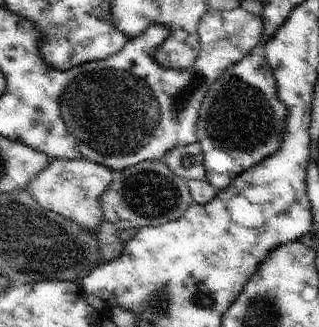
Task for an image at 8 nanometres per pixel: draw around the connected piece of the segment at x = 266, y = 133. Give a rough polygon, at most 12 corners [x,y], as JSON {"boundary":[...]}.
{"boundary":[[262,53],[208,88],[196,124],[218,191],[282,144]]}

